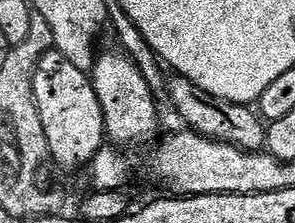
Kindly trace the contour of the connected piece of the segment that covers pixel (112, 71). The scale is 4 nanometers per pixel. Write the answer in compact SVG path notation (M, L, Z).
M119 50L107 52L104 56L102 53L95 61L93 83L97 90L97 98L101 102L108 137L116 145L147 143L150 145L160 135L159 108L155 105L158 104L157 97L150 92L141 70L128 55Z

